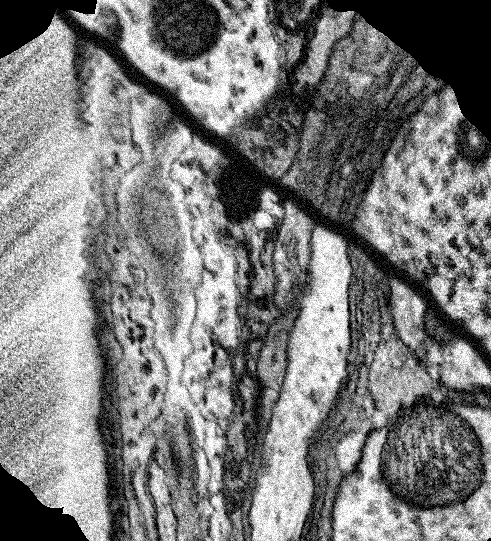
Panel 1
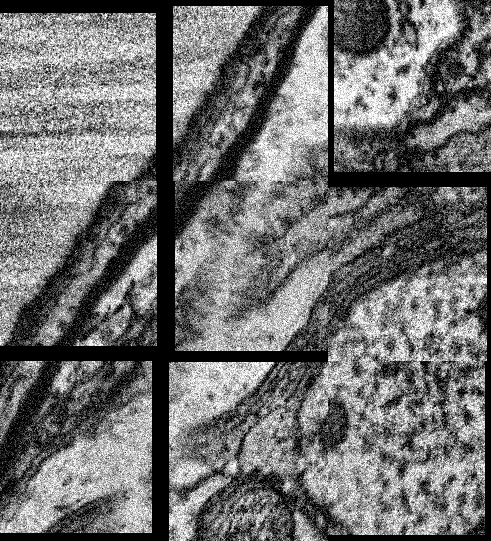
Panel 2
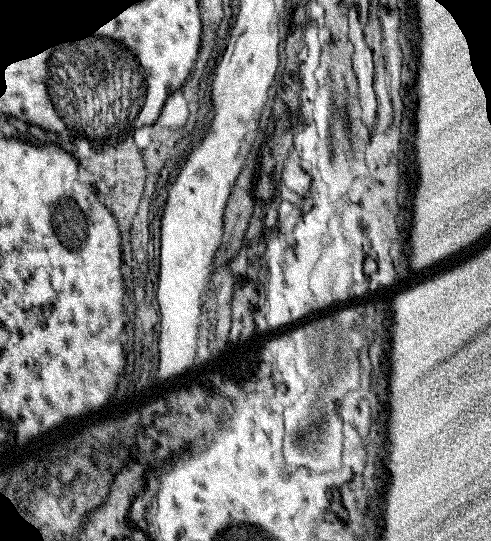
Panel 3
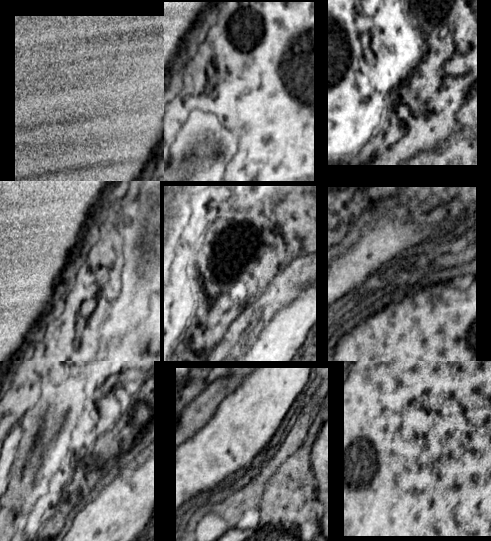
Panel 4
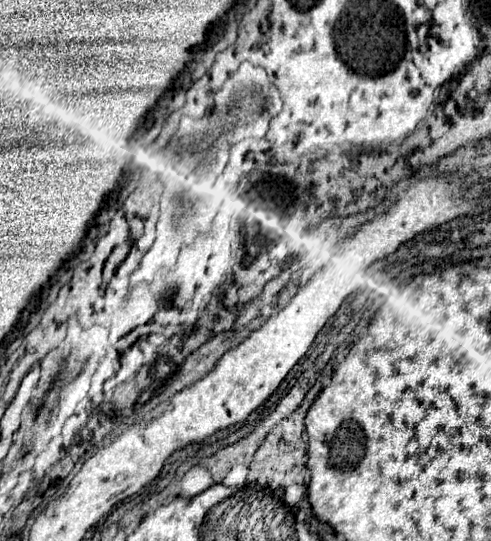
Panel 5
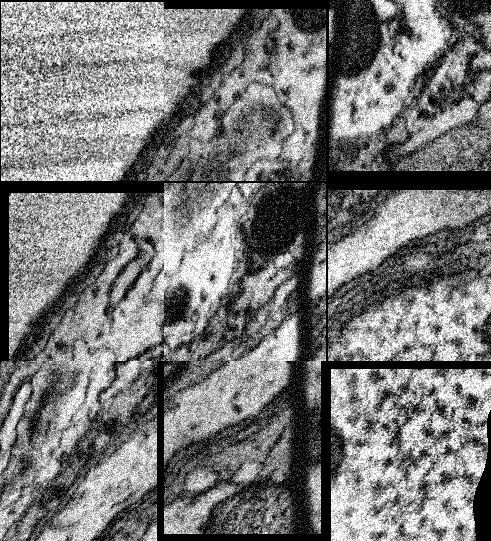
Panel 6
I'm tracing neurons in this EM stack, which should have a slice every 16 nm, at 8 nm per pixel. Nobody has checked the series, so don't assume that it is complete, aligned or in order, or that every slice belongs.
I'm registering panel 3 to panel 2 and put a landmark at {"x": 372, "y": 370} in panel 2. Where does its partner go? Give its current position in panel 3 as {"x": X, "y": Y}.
{"x": 62, "y": 298}

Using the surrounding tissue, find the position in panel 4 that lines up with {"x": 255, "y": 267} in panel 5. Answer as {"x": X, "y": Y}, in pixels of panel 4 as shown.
{"x": 218, "y": 308}

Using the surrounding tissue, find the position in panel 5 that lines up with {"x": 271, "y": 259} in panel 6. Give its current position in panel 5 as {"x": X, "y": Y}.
{"x": 264, "y": 252}

